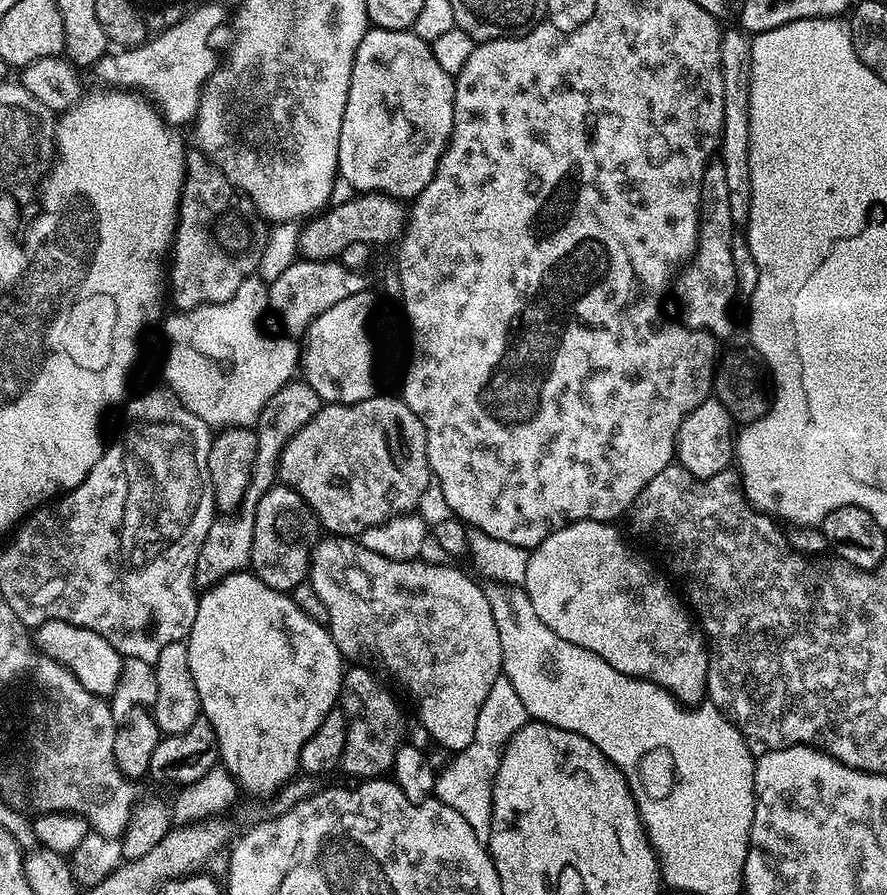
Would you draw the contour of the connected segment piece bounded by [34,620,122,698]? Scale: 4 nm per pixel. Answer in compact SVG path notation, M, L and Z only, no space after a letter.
M47 620L34 629L34 648L41 657L58 662L90 690L90 694L98 694L105 698L111 698L114 694L114 686L118 686L118 674L122 657L102 634L94 634L94 630L86 630L82 626L74 626L70 622L61 620Z

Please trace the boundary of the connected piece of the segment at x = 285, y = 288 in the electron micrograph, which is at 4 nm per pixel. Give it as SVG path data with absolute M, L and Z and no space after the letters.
M295 260L274 282L269 283L269 309L280 318L287 337L303 337L311 322L325 313L337 302L342 302L352 294L352 275L354 271L346 268L338 260Z

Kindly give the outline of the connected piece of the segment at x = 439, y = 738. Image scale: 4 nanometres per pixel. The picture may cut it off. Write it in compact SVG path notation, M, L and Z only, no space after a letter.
M328 534L317 539L316 546L312 549L312 562L308 565L307 575L307 579L314 586L314 594L318 594L318 598L322 598L326 606L328 611L326 627L331 632L341 657L360 666L377 664L386 675L393 676L397 686L405 688L409 698L416 703L415 719L426 728L436 744L438 742L442 747L449 748L449 753L452 754L466 750L466 746L470 746L474 738L474 726L478 726L478 714L482 710L482 702L486 702L484 692L490 694L490 689L484 688L484 664L476 664L476 652L468 652L468 628L460 628L460 571L459 567L451 568L448 562L429 562L419 558L414 560L382 558L374 554L374 550L366 550L366 546L362 546L359 539Z

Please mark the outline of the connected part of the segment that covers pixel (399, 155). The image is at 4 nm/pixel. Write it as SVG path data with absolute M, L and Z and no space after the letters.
M375 26L369 27L367 34L358 46L358 54L354 54L354 66L350 74L350 90L346 98L346 114L342 114L342 130L338 138L338 176L345 180L357 193L376 192L395 197L400 202L408 202L417 196L420 191L434 178L434 170L438 166L440 156L448 144L454 122L454 90L456 82L454 76L442 70L432 53L432 45L415 35L412 30L386 30Z

